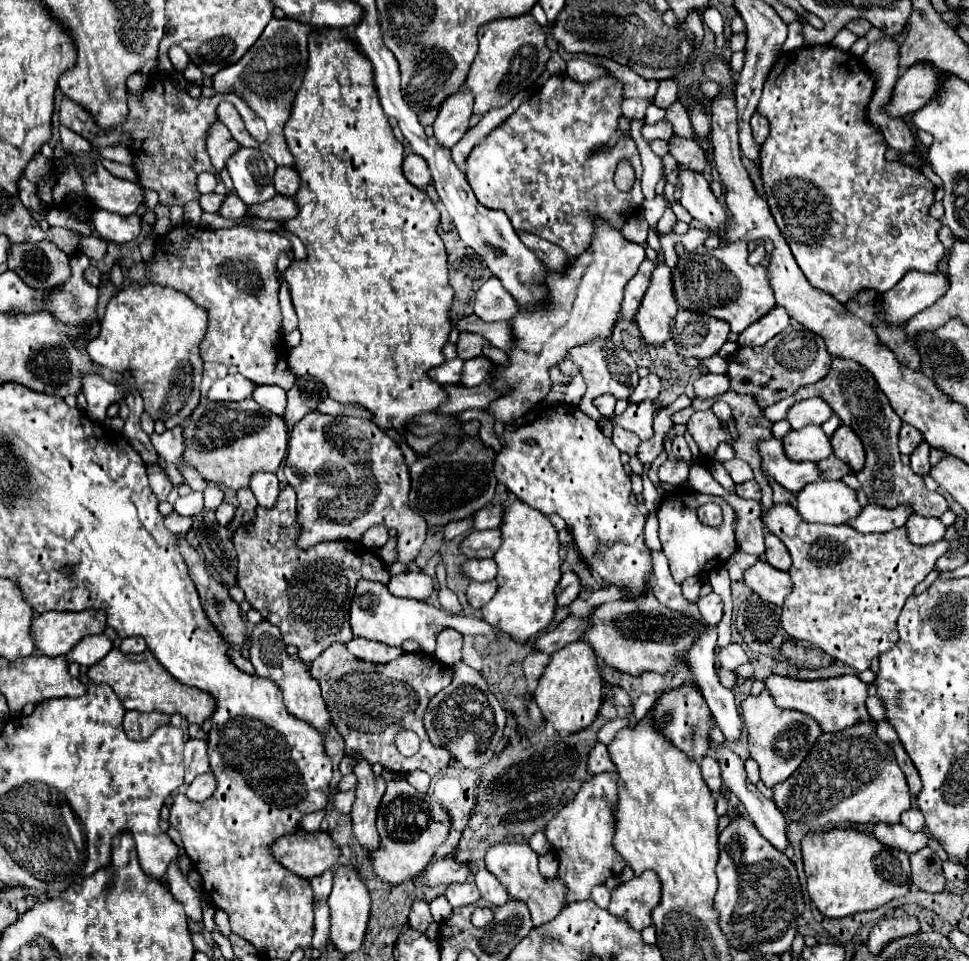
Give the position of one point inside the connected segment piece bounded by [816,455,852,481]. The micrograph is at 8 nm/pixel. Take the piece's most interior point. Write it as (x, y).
(833, 468)

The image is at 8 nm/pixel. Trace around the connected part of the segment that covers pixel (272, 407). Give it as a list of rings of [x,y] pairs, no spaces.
[[[258,385],[256,391],[254,391],[254,395],[252,395],[252,399],[260,407],[272,411],[274,415],[282,415],[284,413],[286,398],[286,391],[282,391],[278,385]]]

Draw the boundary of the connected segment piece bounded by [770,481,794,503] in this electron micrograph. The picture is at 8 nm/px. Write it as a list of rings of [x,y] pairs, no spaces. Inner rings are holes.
[[[770,483],[770,487],[774,489],[774,503],[790,503],[792,499],[794,499],[794,493],[790,493],[790,491],[786,491],[784,487],[780,487],[778,483]]]

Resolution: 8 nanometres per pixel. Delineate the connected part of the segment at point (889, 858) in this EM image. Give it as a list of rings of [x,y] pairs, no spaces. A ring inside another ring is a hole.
[[[830,829],[804,835],[802,859],[810,899],[822,915],[832,919],[878,909],[896,897],[904,897],[912,885],[908,853],[884,847],[858,829]]]

